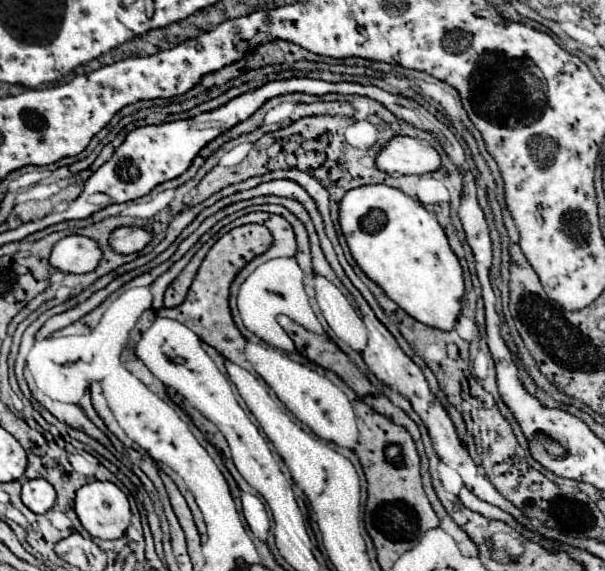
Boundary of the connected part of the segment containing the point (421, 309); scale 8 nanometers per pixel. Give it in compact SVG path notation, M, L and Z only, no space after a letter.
M359 186L349 190L339 204L339 226L351 250L351 256L359 264L359 268L371 278L397 306L401 306L411 318L421 324L453 330L461 306L463 306L463 274L457 256L453 254L443 228L439 226L435 214L427 212L419 202L409 198L397 188L391 186Z

